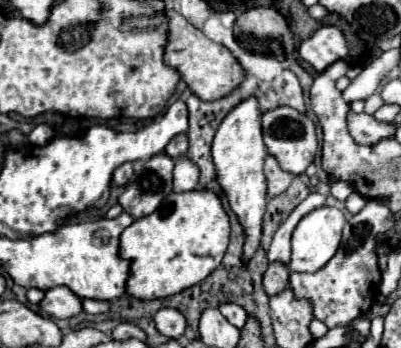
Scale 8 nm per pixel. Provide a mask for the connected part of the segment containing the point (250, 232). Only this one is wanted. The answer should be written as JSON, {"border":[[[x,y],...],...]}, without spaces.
{"border":[[[249,97],[239,103],[219,125],[213,139],[213,161],[217,169],[217,181],[229,201],[229,207],[237,215],[239,223],[245,229],[245,245],[243,245],[243,265],[251,261],[259,247],[259,239],[263,233],[263,215],[267,203],[267,183],[263,175],[263,161],[267,157],[267,147],[261,135],[261,111],[257,107],[257,99]]]}

